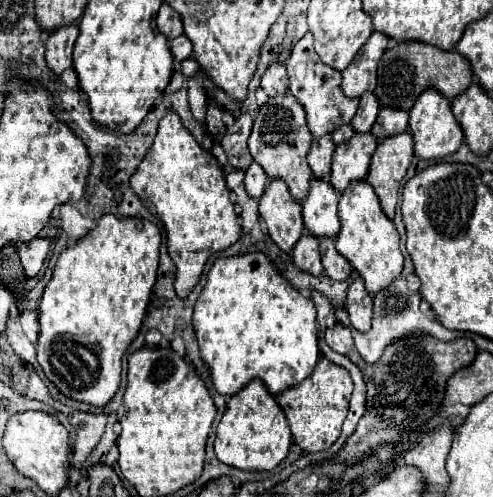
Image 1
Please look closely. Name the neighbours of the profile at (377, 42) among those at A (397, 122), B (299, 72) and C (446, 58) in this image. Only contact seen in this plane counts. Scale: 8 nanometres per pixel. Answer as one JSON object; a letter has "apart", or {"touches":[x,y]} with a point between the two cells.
{"A":"apart","B":{"touches":[343,91]},"C":{"touches":[377,66]}}

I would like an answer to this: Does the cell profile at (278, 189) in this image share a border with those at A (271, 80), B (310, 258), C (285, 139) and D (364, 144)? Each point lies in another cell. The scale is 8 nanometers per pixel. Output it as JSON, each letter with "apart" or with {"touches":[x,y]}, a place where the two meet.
{"A":"apart","B":{"touches":[297,241]},"C":{"touches":[286,187]},"D":"apart"}

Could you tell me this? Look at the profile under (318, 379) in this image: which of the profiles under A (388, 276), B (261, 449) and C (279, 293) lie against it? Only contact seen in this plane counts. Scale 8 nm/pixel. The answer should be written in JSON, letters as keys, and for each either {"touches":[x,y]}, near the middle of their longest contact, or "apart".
{"A":"apart","B":{"touches":[286,418]},"C":{"touches":[302,380]}}

